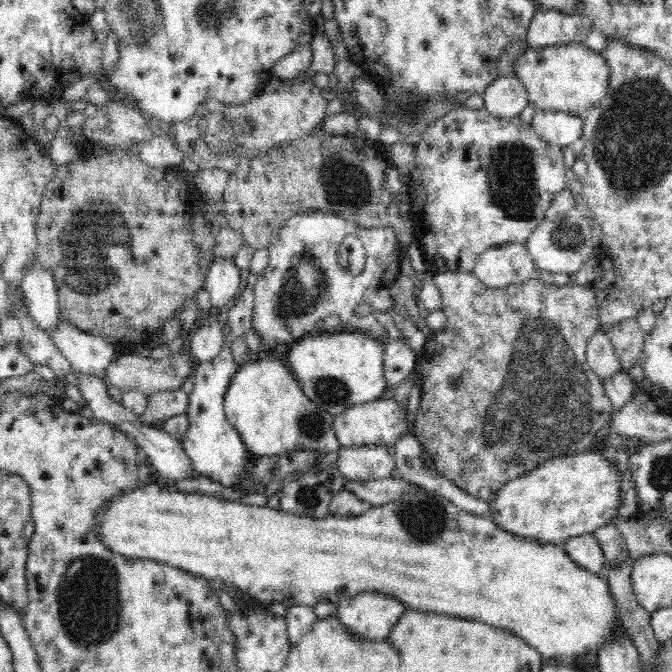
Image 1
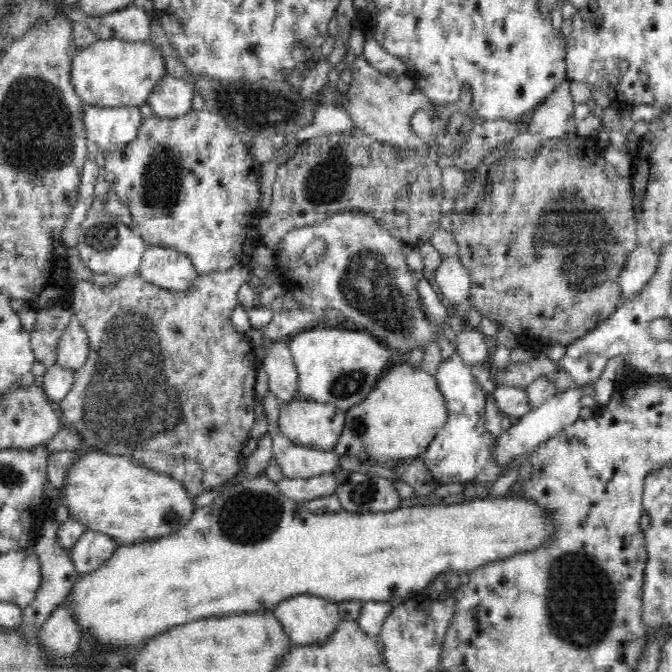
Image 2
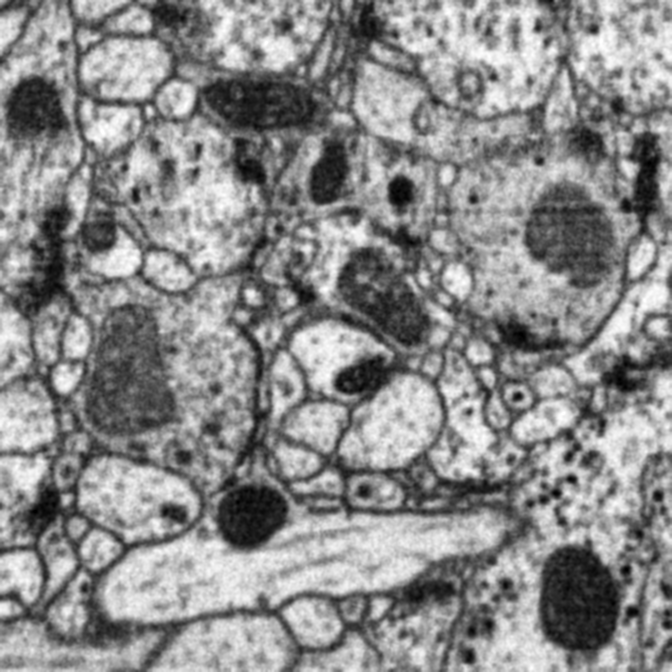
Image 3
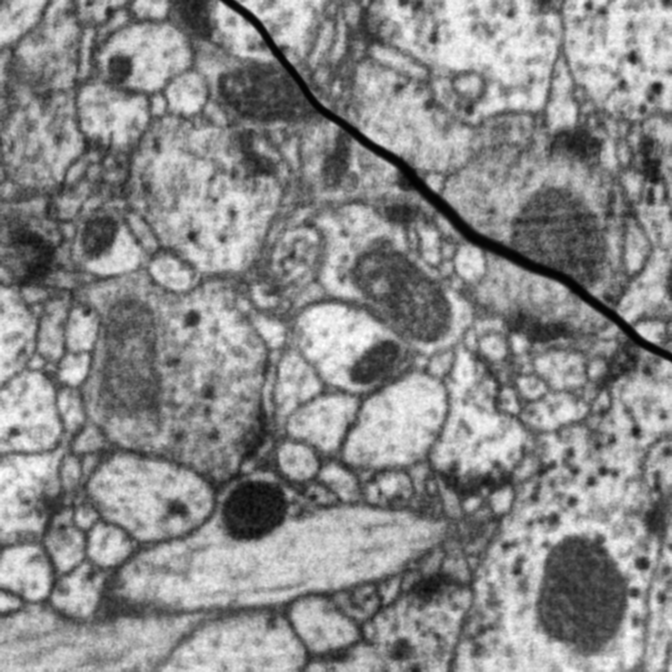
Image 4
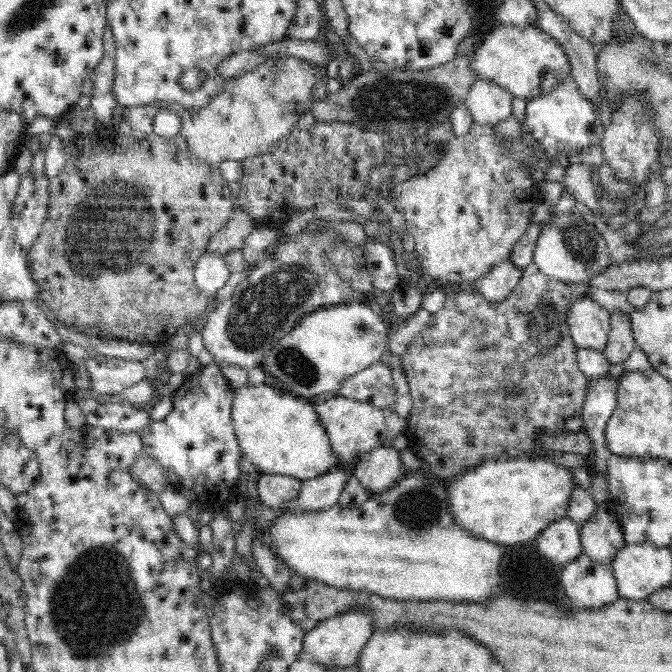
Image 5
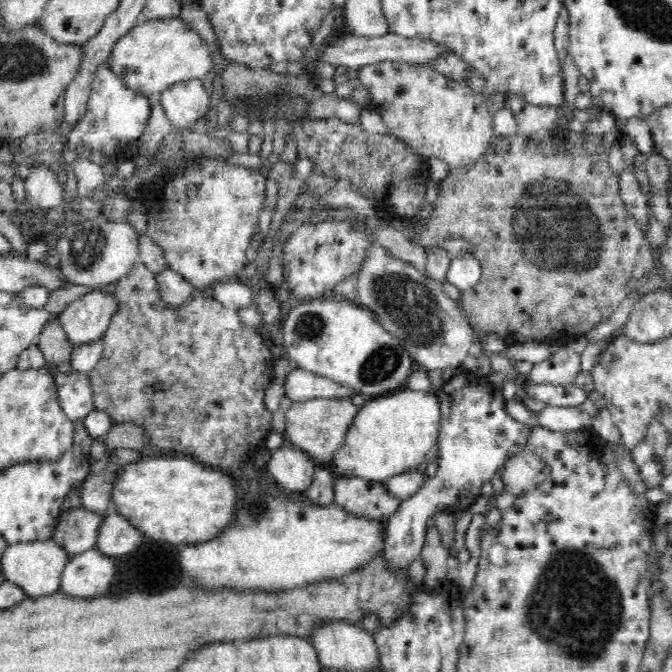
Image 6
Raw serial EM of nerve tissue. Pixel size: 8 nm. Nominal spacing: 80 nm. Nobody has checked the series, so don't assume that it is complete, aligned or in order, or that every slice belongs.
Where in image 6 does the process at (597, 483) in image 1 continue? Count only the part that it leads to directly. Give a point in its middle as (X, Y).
(176, 500)

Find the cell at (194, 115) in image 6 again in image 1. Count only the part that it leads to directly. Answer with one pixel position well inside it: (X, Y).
(505, 97)

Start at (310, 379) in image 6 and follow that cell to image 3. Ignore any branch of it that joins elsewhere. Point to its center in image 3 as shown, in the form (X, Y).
(288, 389)

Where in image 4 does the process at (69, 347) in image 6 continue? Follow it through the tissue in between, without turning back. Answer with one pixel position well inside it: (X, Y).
(51, 346)

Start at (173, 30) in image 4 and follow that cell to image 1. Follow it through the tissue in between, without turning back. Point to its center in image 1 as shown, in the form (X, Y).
(571, 79)

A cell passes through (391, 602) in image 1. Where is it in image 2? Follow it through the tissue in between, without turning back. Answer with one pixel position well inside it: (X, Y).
(307, 619)

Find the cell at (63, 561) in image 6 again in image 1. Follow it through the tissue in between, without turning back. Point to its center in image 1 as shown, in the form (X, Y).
(658, 581)

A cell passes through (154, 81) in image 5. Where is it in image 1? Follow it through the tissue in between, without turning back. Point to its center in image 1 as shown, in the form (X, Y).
(228, 12)

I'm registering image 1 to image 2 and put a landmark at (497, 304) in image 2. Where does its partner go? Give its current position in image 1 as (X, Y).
(174, 304)

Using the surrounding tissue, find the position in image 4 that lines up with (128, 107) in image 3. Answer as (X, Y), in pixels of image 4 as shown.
(134, 99)

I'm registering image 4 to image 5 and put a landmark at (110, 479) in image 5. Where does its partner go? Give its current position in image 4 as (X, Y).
(566, 472)

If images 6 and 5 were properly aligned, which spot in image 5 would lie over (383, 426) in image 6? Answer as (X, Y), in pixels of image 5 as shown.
(288, 426)

